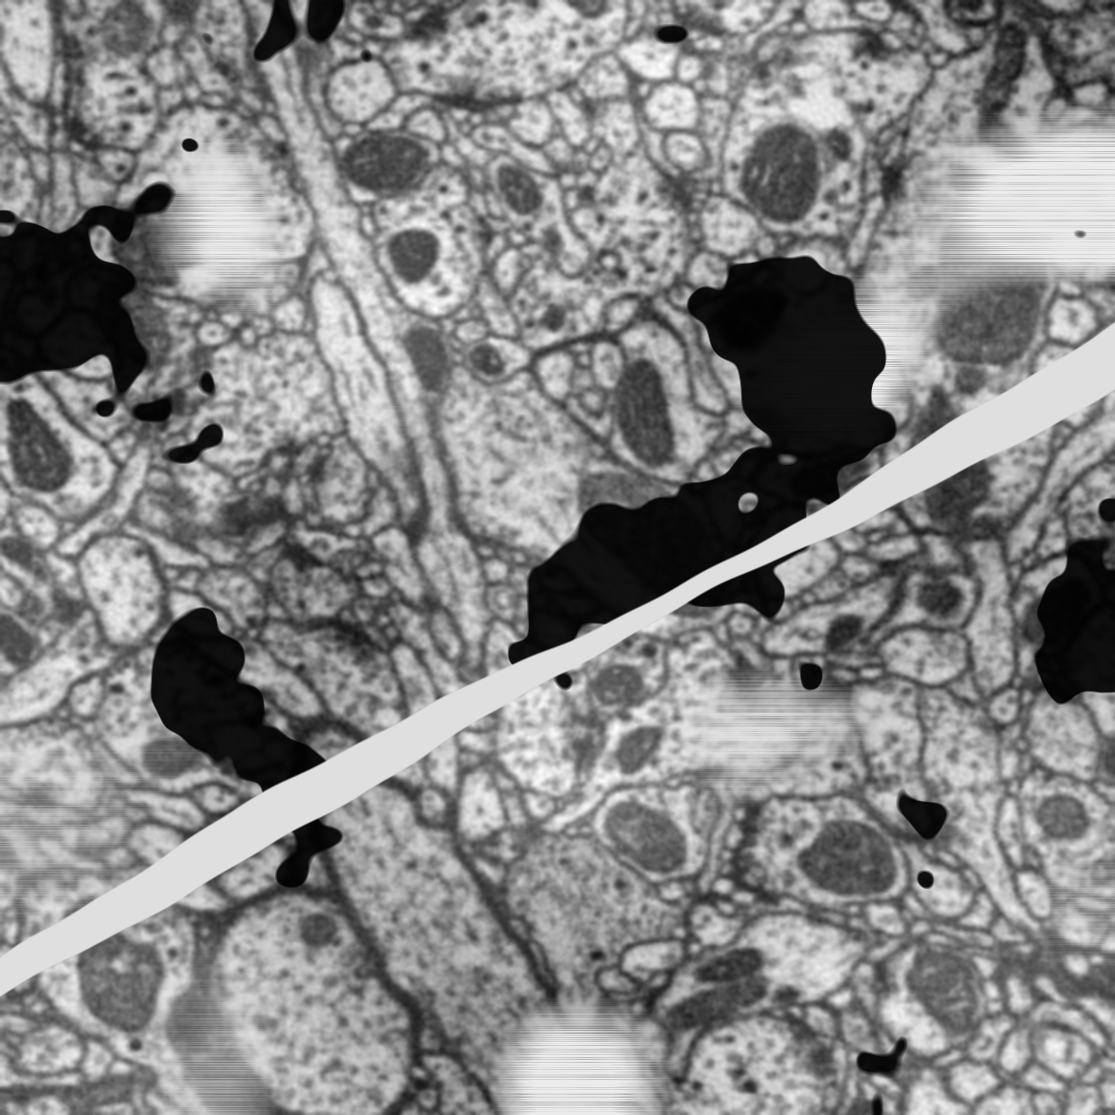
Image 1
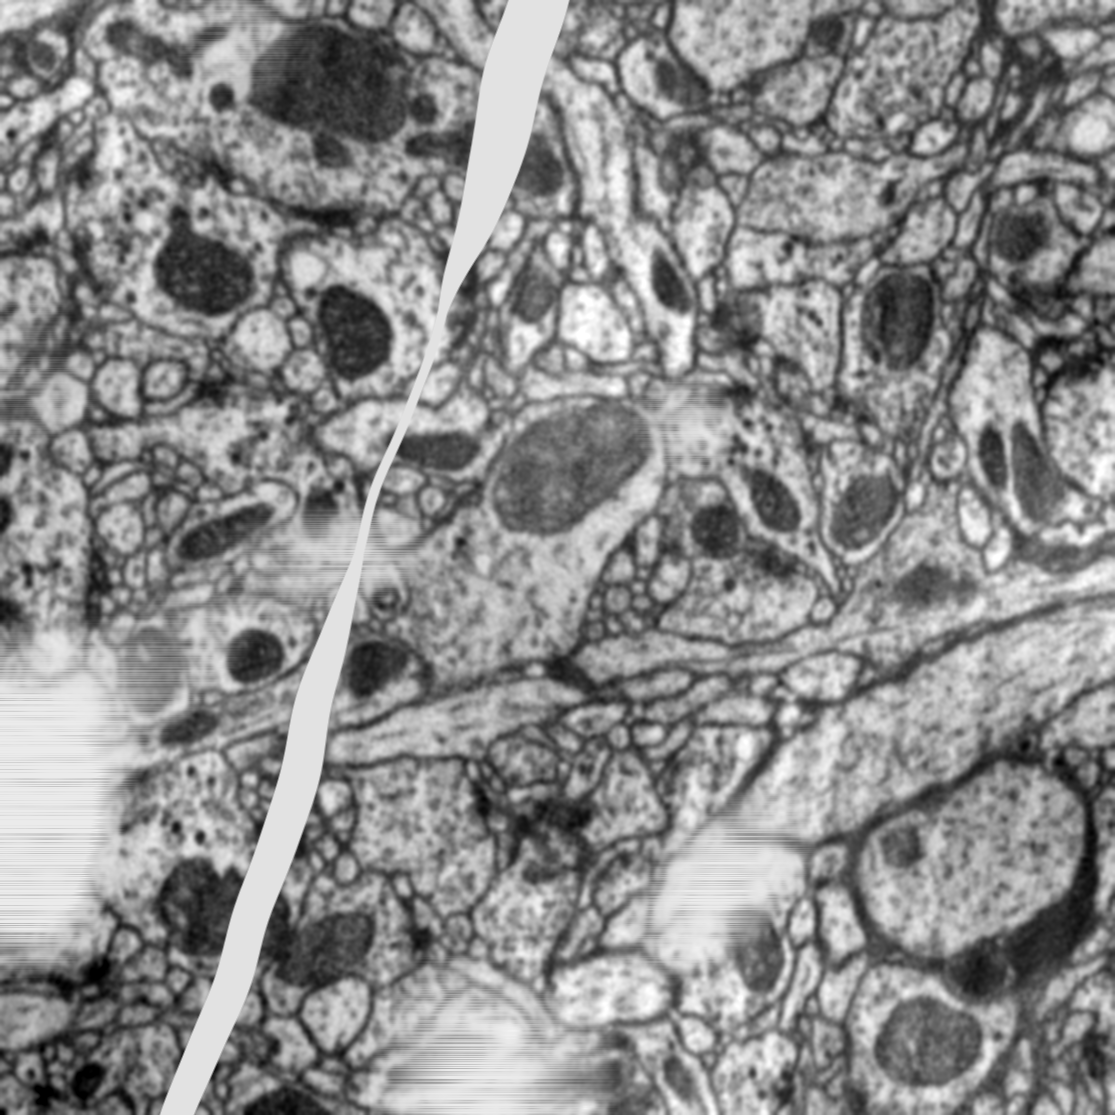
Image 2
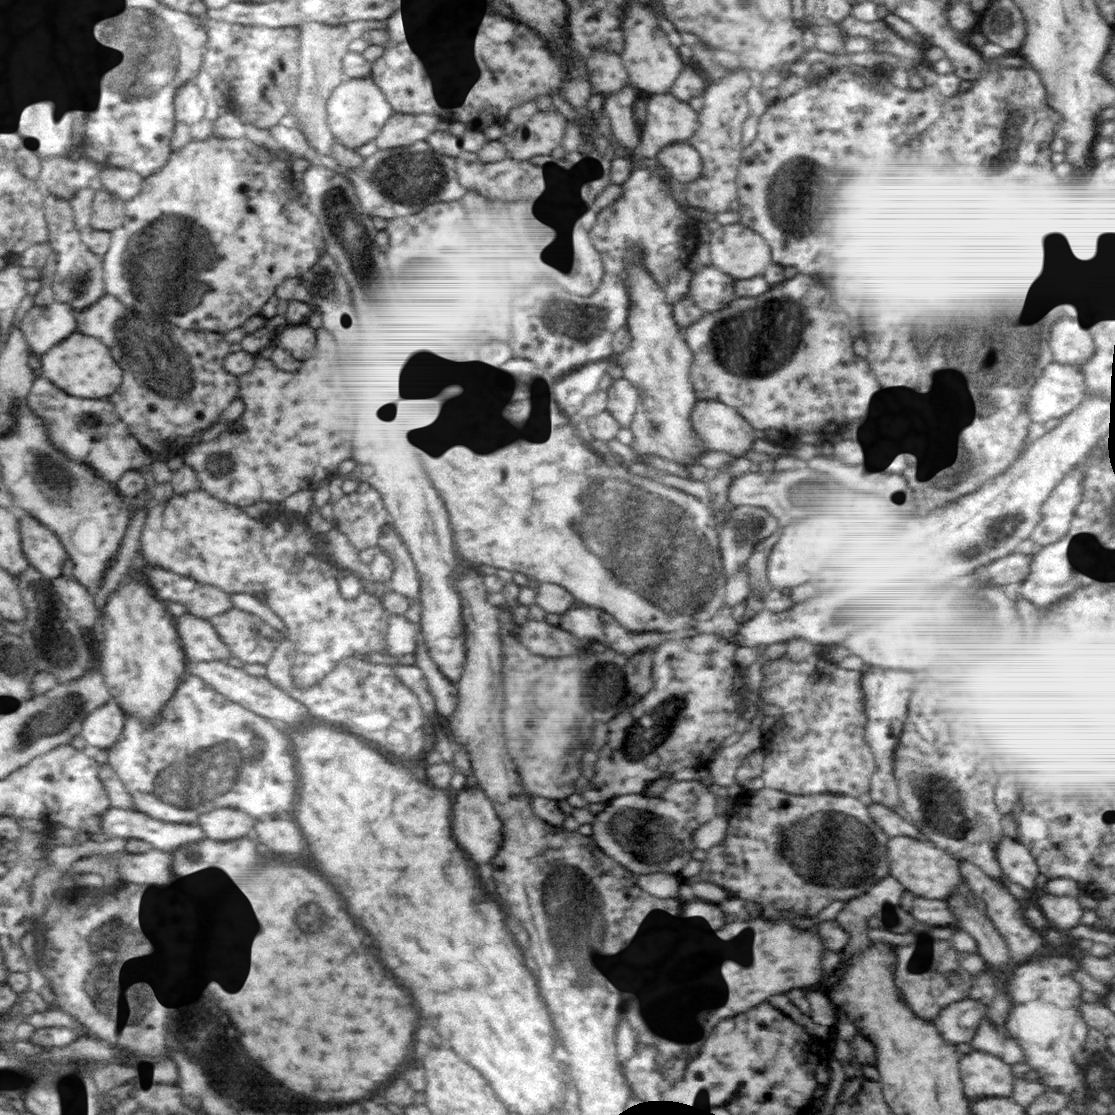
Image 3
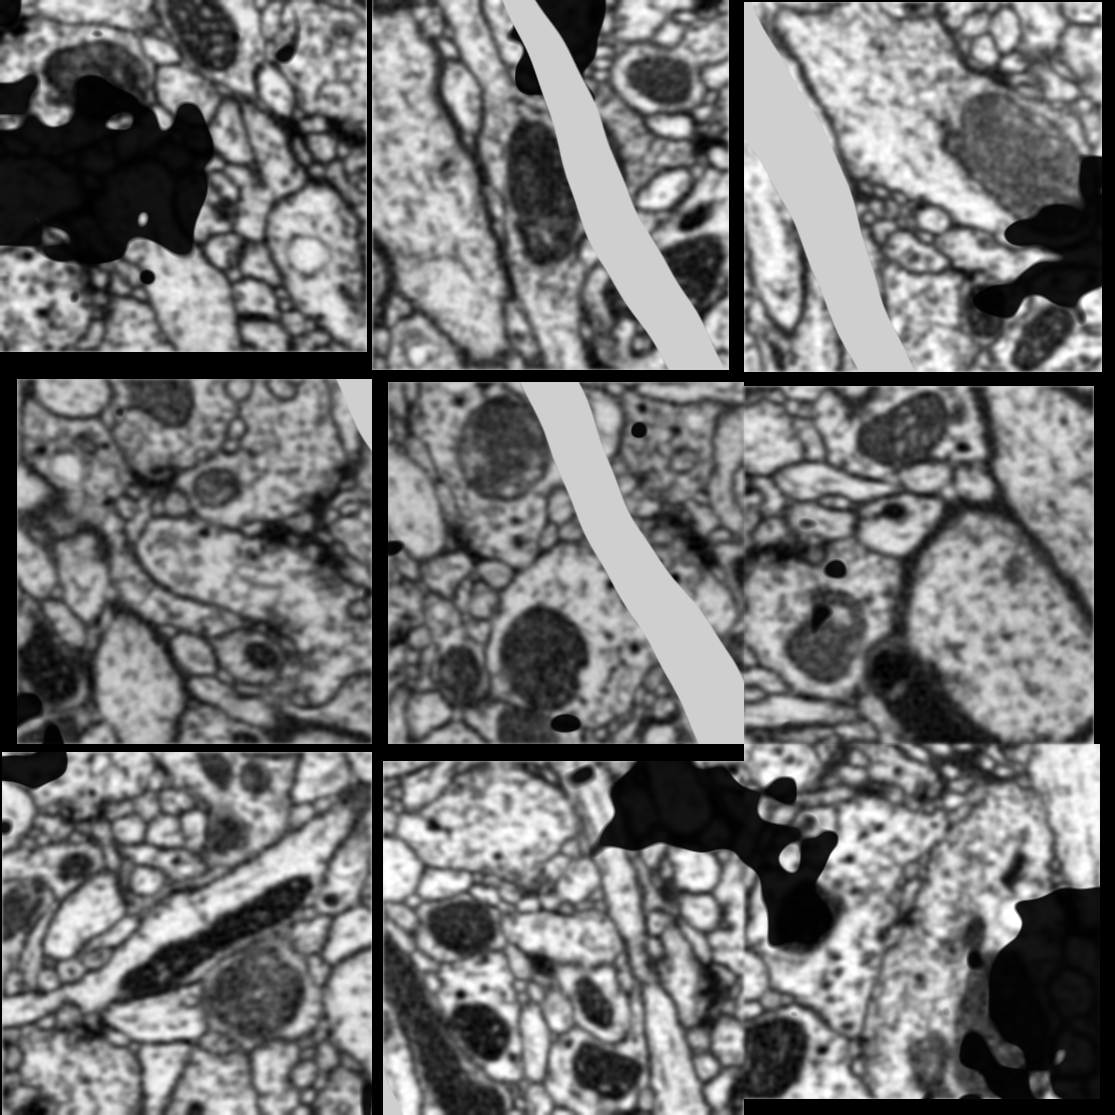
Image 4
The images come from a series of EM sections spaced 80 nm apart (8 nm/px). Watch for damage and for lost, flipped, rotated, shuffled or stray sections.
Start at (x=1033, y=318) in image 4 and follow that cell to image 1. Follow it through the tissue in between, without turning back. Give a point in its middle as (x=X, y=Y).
(x=692, y=724)

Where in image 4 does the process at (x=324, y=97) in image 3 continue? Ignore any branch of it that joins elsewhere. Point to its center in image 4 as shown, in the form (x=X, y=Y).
(x=734, y=427)

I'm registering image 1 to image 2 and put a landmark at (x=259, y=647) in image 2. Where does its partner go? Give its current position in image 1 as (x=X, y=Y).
(x=425, y=266)

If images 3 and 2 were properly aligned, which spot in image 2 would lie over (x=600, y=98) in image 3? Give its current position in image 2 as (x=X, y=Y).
(x=88, y=460)

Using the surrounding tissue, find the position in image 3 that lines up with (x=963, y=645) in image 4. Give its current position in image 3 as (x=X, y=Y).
(x=262, y=992)

